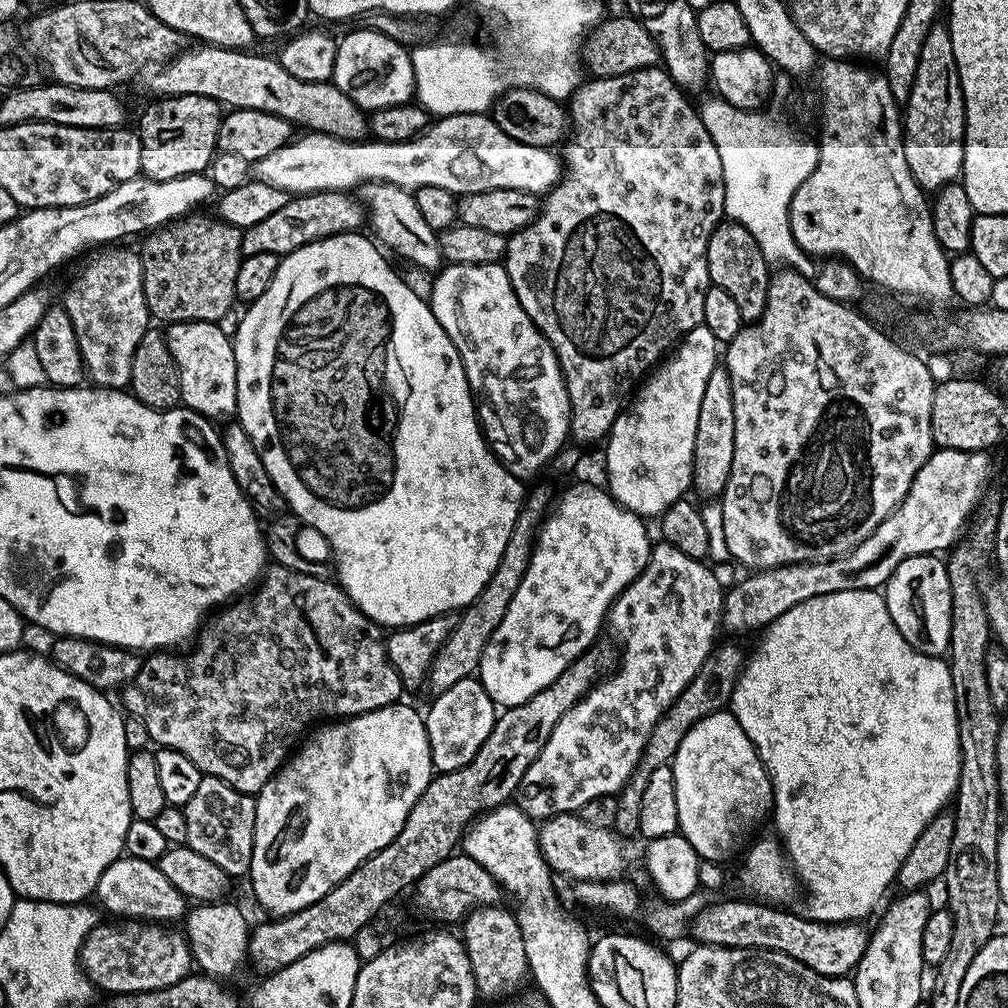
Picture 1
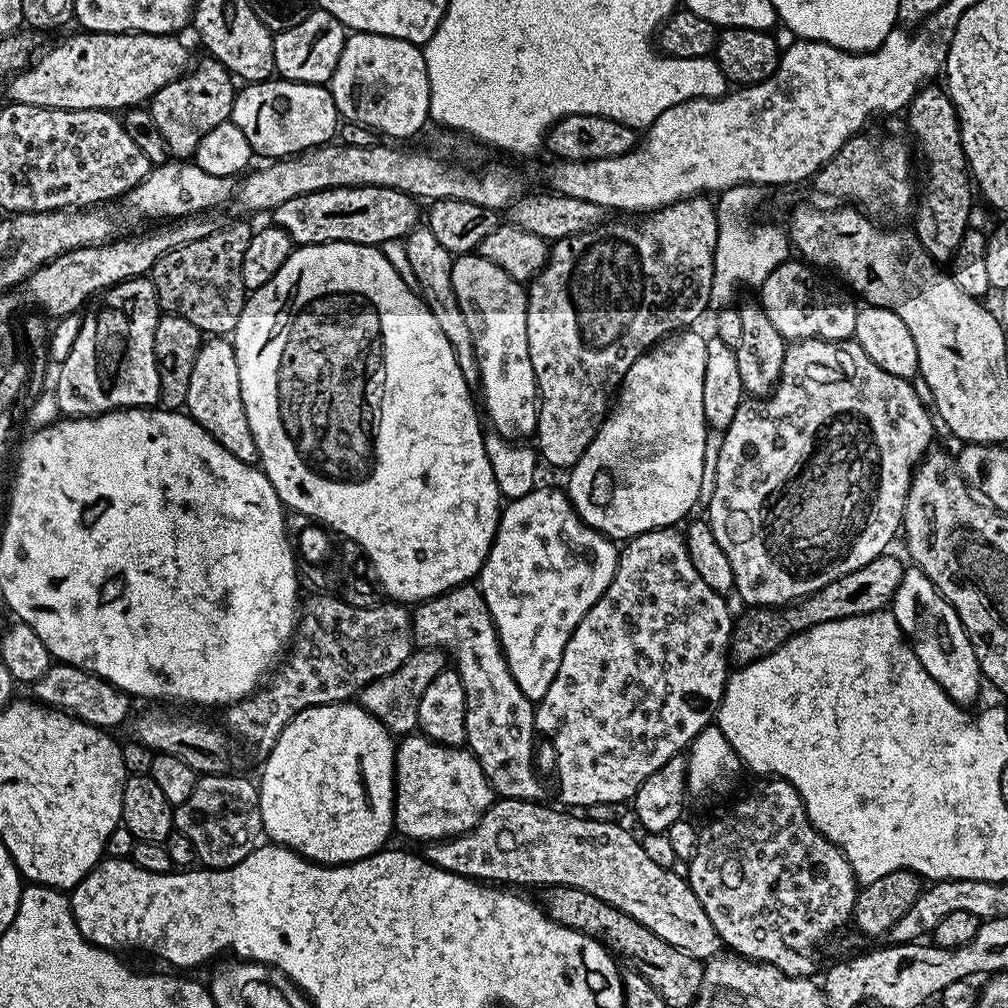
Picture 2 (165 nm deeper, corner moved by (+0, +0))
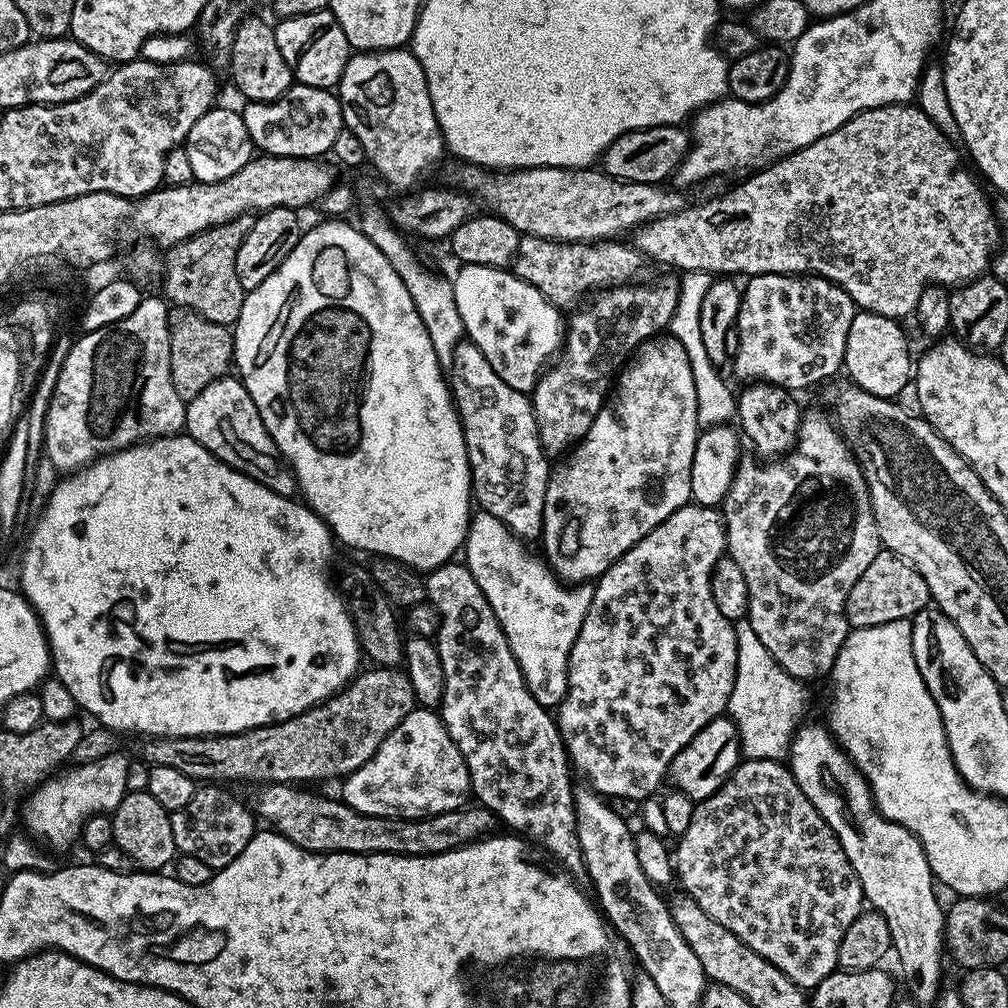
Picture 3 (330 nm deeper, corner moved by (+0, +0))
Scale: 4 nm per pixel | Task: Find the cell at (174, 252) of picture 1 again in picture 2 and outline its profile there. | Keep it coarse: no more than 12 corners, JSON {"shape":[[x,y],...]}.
{"shape":[[253,225],[162,254],[161,309],[201,334],[235,333]]}

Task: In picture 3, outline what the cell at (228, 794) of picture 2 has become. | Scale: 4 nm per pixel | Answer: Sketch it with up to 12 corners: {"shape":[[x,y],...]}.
{"shape":[[197,787],[171,813],[177,853],[222,869],[258,831],[251,807]]}

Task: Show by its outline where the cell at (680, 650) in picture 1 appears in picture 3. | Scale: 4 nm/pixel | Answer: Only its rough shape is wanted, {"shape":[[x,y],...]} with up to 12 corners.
{"shape":[[683,504],[595,581],[554,719],[643,802],[725,715],[721,509]]}

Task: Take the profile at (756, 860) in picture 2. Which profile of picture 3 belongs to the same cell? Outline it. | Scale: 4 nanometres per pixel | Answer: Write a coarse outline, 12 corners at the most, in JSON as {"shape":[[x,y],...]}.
{"shape":[[791,767],[695,805],[675,879],[814,990],[864,891]]}

